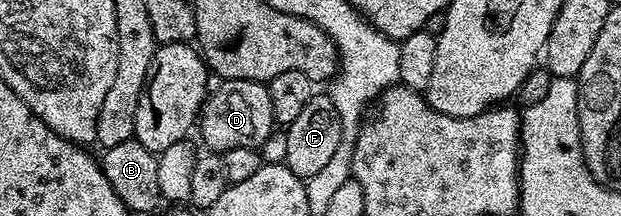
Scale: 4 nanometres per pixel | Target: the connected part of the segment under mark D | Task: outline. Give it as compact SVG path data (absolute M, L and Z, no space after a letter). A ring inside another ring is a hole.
M225 80L218 85L220 88L208 95L203 111L199 113L197 121L197 136L203 139L203 148L212 152L224 154L234 147L262 149L263 143L276 131L275 114L273 112L273 98L269 96L266 83L261 80Z

